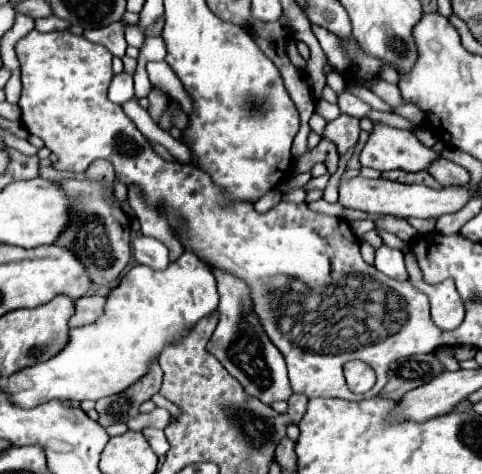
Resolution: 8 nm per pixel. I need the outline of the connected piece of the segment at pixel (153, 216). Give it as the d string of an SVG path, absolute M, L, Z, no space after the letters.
M130 187L130 189L128 189L128 203L130 203L134 215L136 215L138 221L140 221L142 235L154 237L154 239L158 239L158 241L164 241L164 245L170 249L170 261L176 261L176 259L184 253L184 247L182 247L182 243L170 233L170 227L168 227L166 219L160 217L154 209L150 209L150 207L142 201L138 187Z

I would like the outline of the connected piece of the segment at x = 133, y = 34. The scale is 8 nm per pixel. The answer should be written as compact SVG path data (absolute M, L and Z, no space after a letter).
M128 25L128 27L126 27L126 43L128 43L128 45L132 45L132 47L136 47L136 49L142 49L144 41L146 41L146 37L144 37L144 33L140 31L138 25Z

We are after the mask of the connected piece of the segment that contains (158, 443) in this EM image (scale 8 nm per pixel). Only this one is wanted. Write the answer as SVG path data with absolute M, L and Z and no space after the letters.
M146 427L146 429L142 429L142 435L146 437L146 441L150 443L150 447L154 449L154 453L158 455L158 457L162 457L162 455L166 455L166 451L168 451L168 441L166 441L166 437L164 437L164 431L160 431L160 429L156 429L156 427Z

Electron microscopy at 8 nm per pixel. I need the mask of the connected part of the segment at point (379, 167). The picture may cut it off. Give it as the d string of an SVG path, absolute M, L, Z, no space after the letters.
M382 123L374 125L374 131L360 153L362 167L376 171L426 171L440 157L438 151L424 147L410 131L394 129Z

